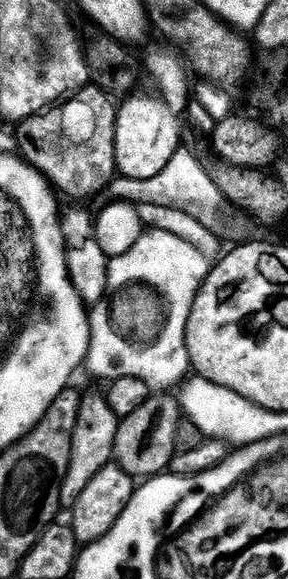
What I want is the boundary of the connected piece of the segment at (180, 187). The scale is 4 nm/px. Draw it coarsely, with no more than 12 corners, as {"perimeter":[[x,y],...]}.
{"perimeter":[[185,149],[157,178],[119,175],[108,200],[160,203],[223,239],[244,238],[206,166]]}

